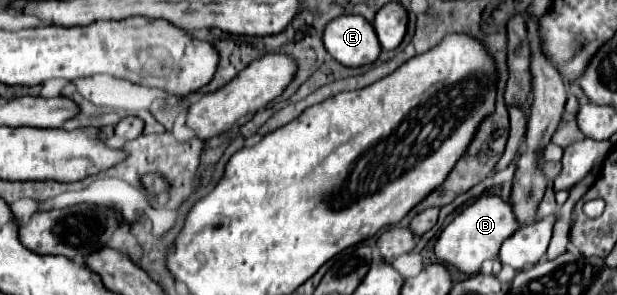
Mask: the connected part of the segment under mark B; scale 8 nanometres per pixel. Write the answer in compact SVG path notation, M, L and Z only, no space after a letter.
M485 195L461 211L439 235L435 243L435 257L439 263L457 269L465 275L475 275L483 261L495 259L501 243L519 229L511 205L495 195Z

